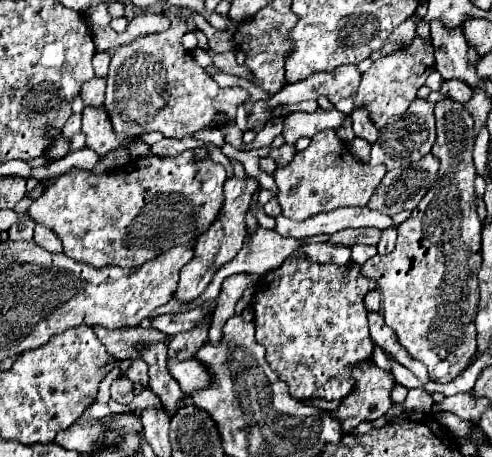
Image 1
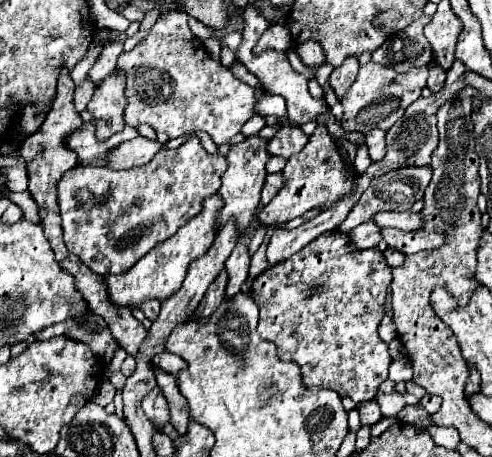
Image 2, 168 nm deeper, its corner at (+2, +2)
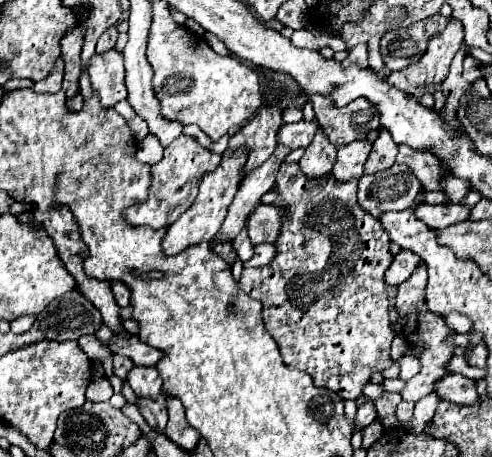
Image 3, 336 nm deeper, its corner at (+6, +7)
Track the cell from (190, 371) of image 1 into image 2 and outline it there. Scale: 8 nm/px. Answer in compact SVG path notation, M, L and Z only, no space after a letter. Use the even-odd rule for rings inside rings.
M161 352L153 358L153 366L177 376L183 368L185 368L185 362L177 356L177 354L171 354L171 352Z

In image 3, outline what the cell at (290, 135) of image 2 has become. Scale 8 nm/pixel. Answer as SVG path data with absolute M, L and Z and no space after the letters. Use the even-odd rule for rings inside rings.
M291 123L291 125L281 125L277 131L277 143L285 145L289 149L299 149L299 147L309 147L317 131L317 123Z

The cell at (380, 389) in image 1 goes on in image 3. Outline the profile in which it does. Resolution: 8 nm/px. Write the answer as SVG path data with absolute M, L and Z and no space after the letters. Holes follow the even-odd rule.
M367 401L367 403L363 403L363 405L357 409L355 429L361 431L361 429L365 429L367 425L371 425L375 419L377 419L377 409L375 409L373 401Z

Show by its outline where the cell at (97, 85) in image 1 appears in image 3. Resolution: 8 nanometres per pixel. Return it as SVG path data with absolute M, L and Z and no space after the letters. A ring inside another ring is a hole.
M113 25L113 27L109 27L109 29L99 37L99 41L97 41L97 53L105 53L105 51L113 49L115 43L117 43L117 27Z

